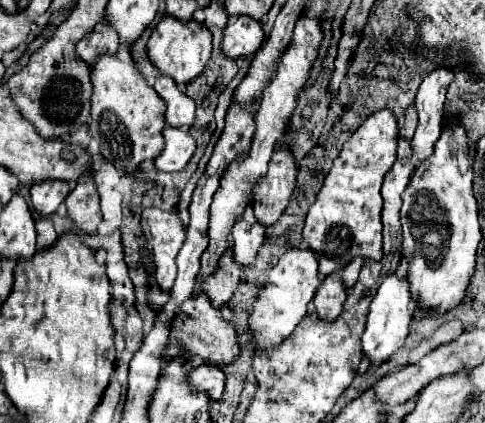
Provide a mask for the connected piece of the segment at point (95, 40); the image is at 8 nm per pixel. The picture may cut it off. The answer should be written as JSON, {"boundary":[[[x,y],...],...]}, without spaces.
{"boundary":[[[99,22],[95,26],[95,30],[77,44],[75,56],[79,60],[83,60],[89,68],[93,68],[93,64],[99,60],[99,56],[115,54],[117,50],[119,50],[117,34],[113,34],[113,30],[109,30],[109,26],[105,26],[105,22]]]}

